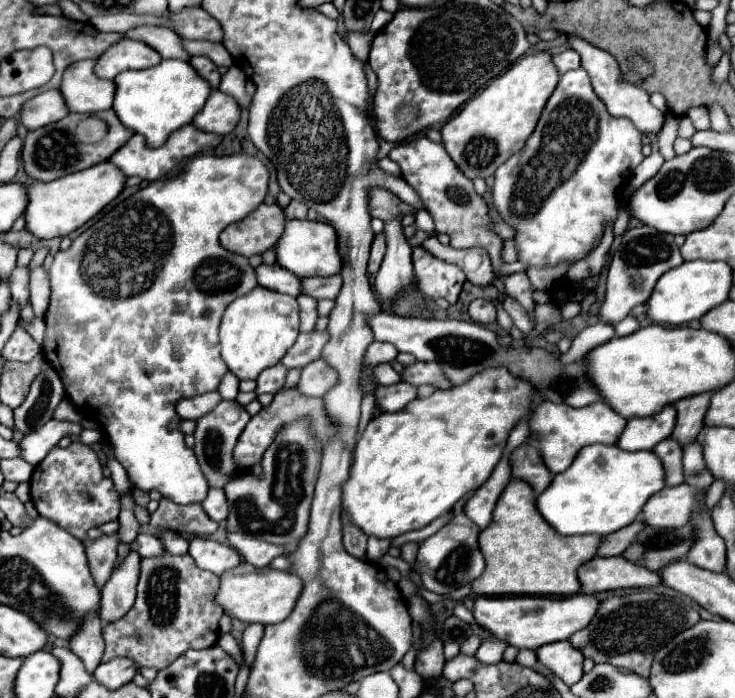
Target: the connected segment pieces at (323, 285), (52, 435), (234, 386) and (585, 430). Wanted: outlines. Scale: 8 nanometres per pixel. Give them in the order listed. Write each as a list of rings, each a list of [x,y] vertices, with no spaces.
[[[334,274],[334,276],[328,276],[328,278],[302,280],[302,288],[304,288],[304,294],[308,294],[316,300],[322,300],[322,298],[334,300],[340,292],[340,274]]]
[[[48,420],[40,430],[34,430],[26,434],[20,442],[22,448],[22,458],[36,466],[52,446],[56,446],[64,436],[74,436],[80,434],[82,426],[78,422],[68,422],[68,420]]]
[[[226,372],[222,382],[220,382],[220,386],[218,386],[218,394],[222,398],[236,398],[236,394],[238,394],[238,382],[240,380],[232,372]]]
[[[542,402],[534,408],[530,416],[530,434],[534,436],[534,444],[542,456],[542,462],[552,474],[564,472],[576,452],[588,444],[616,444],[618,436],[626,426],[626,418],[614,412],[608,404],[592,404],[592,408],[568,408],[566,404]]]

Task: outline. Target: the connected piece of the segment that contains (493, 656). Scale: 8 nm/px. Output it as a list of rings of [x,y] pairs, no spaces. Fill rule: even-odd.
[[[492,636],[482,642],[482,646],[478,648],[478,652],[474,656],[484,664],[496,664],[502,660],[502,654],[506,648],[508,648],[508,644],[504,640],[498,640]]]

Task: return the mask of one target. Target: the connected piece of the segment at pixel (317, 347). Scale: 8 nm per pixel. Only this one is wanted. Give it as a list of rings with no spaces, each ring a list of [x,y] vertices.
[[[314,330],[314,332],[308,332],[308,334],[298,334],[298,340],[286,352],[286,356],[282,358],[282,364],[286,368],[304,368],[312,360],[320,358],[322,348],[326,346],[328,340],[330,340],[328,330],[324,330],[324,332]]]

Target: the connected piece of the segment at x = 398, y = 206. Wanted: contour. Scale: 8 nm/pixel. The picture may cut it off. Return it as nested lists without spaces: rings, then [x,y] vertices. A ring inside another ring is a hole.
[[[372,188],[370,190],[370,196],[368,196],[368,212],[372,218],[380,218],[380,220],[388,220],[388,216],[394,216],[394,214],[406,214],[406,212],[412,212],[414,208],[410,208],[408,204],[396,200],[394,194],[390,194],[388,190],[380,190],[380,188]]]

